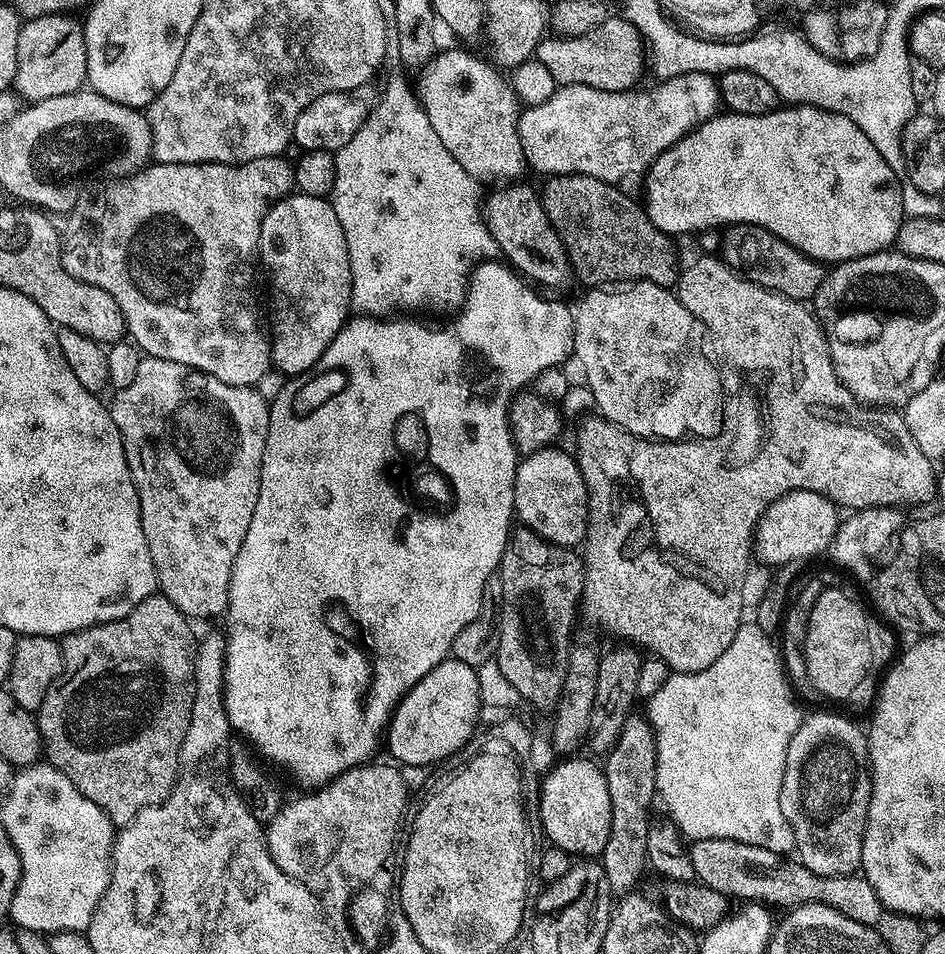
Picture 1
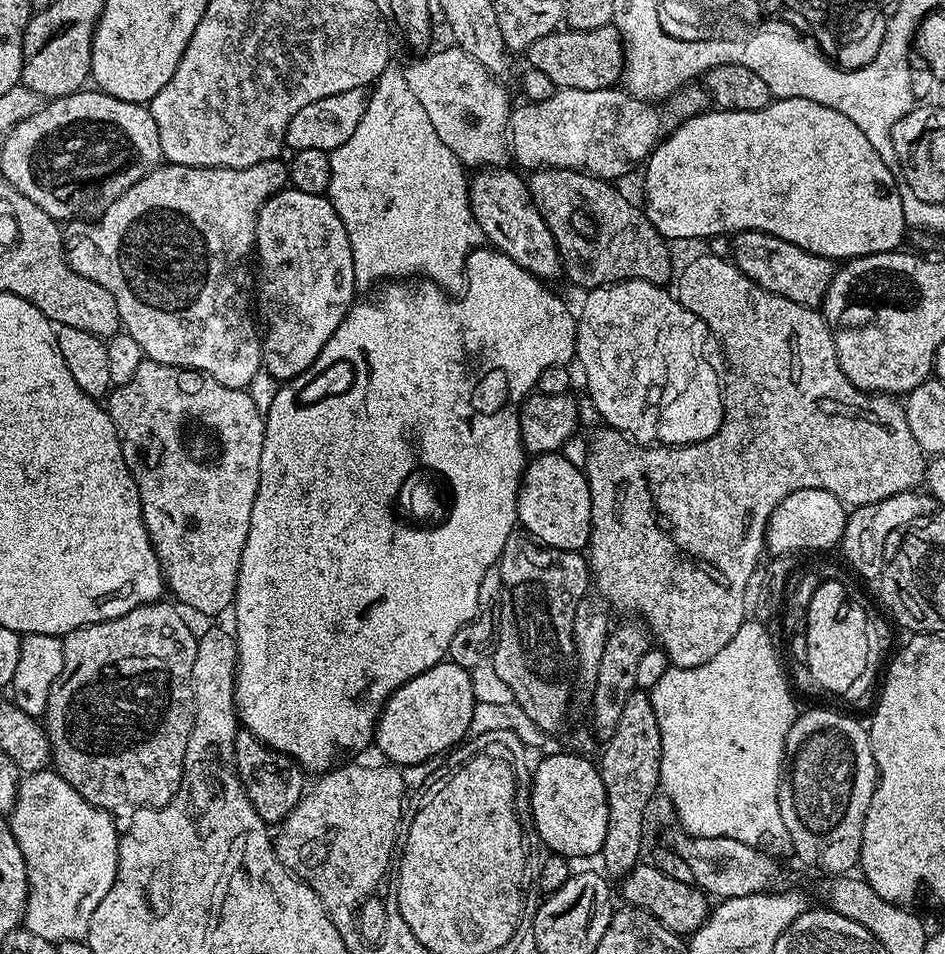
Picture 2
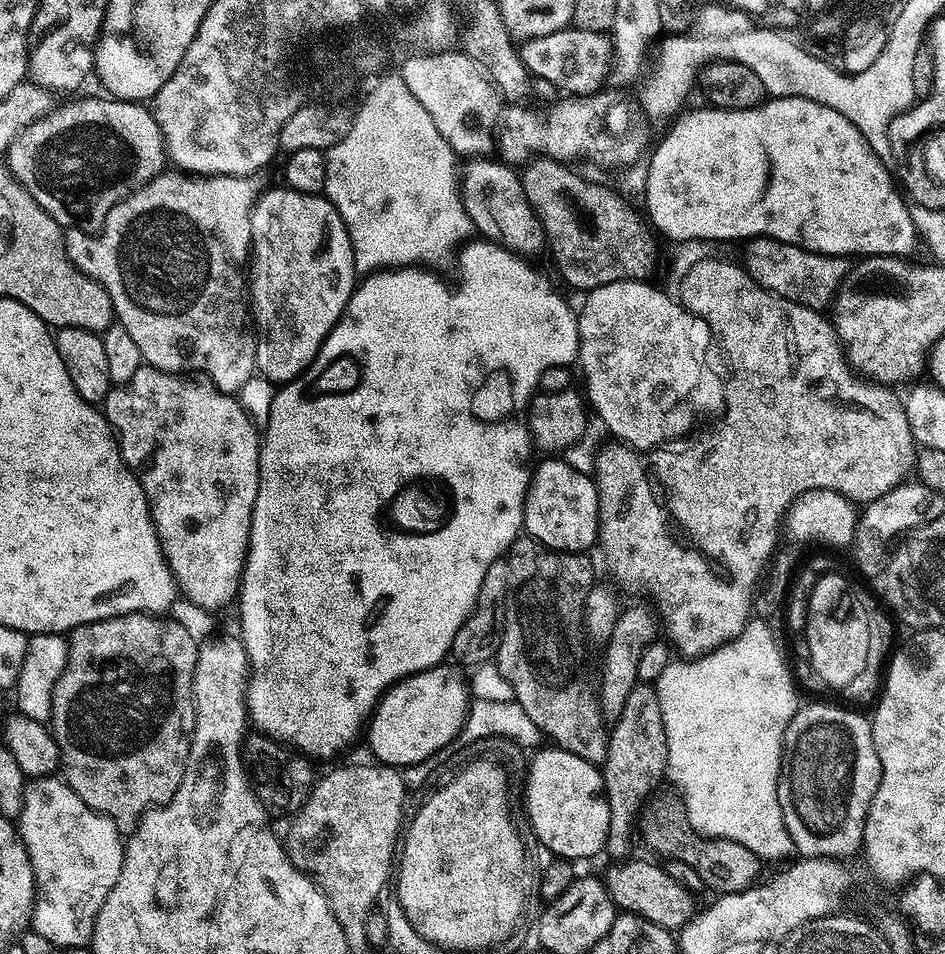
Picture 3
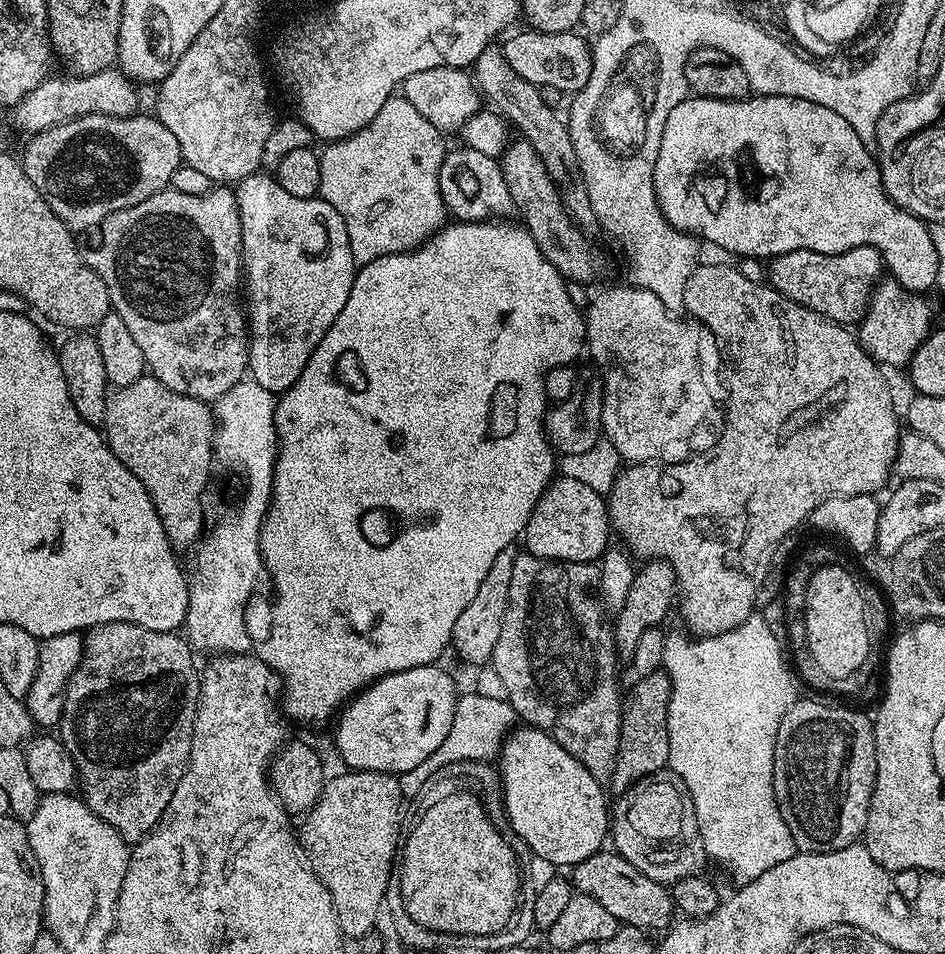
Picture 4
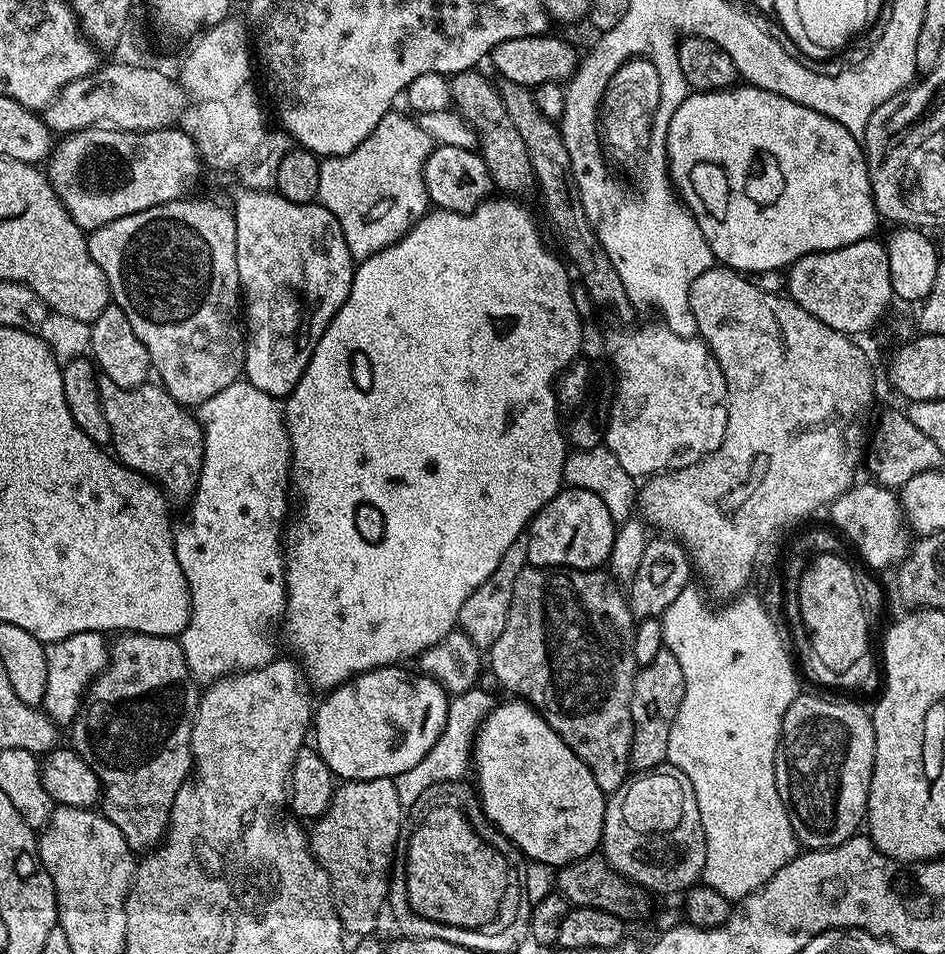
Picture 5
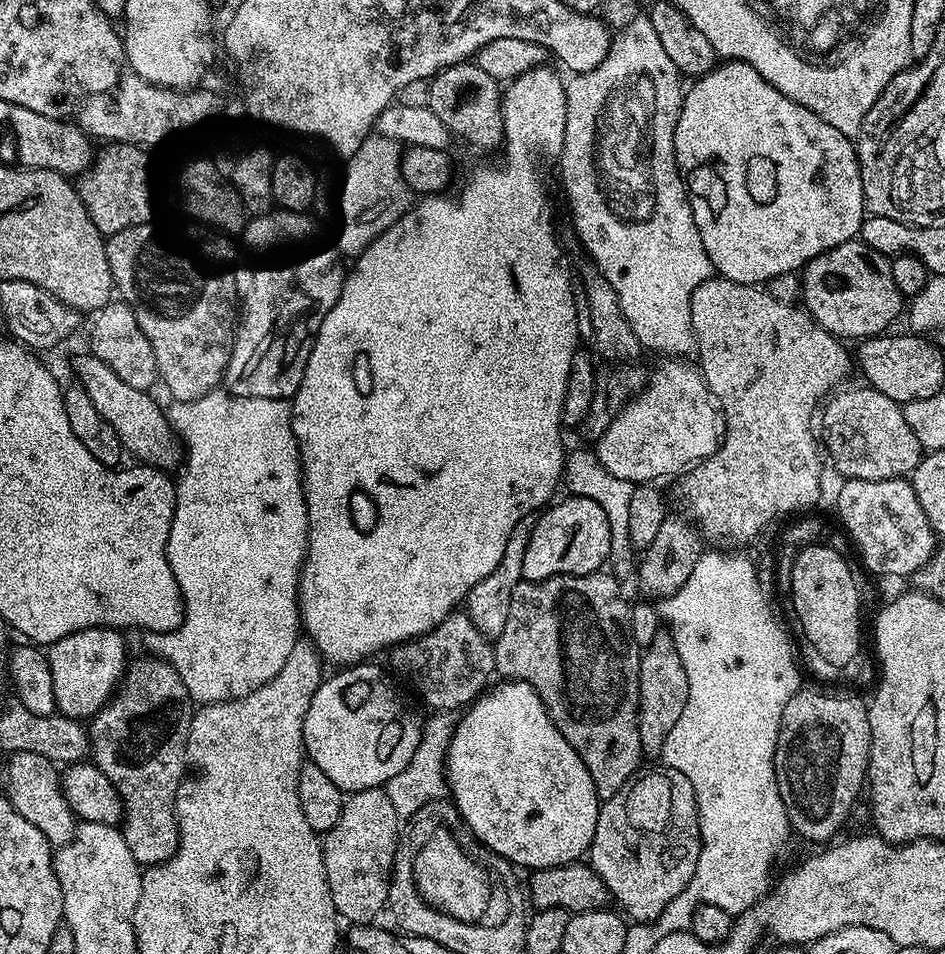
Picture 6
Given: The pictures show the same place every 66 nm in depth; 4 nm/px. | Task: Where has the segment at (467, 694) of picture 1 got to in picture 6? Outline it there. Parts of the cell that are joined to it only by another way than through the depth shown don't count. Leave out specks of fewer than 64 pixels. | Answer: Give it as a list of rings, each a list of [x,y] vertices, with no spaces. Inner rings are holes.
[[[361,662],[351,666],[344,666],[339,670],[333,671],[336,673],[334,673],[329,680],[328,677],[321,679],[318,690],[310,702],[310,710],[306,710],[306,718],[304,719],[304,751],[307,759],[314,766],[318,766],[318,770],[324,771],[326,778],[330,778],[330,782],[334,782],[334,786],[338,786],[340,791],[345,794],[364,791],[367,788],[379,788],[384,786],[388,780],[402,773],[402,770],[406,770],[407,764],[413,757],[415,750],[417,750],[420,740],[422,727],[421,717],[416,717],[415,714],[396,697],[395,690],[388,685],[388,680],[384,677],[385,669],[383,667],[380,669],[378,665],[372,663],[376,662]]]

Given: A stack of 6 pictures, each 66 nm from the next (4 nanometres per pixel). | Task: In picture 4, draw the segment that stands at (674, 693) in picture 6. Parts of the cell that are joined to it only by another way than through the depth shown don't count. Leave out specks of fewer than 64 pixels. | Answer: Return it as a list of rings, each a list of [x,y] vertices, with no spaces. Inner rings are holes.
[[[661,670],[639,677],[632,689],[627,689],[622,700],[622,730],[618,746],[618,762],[610,781],[616,794],[627,793],[645,778],[659,773],[668,763],[670,738],[668,737],[668,706],[672,683],[668,673]]]

